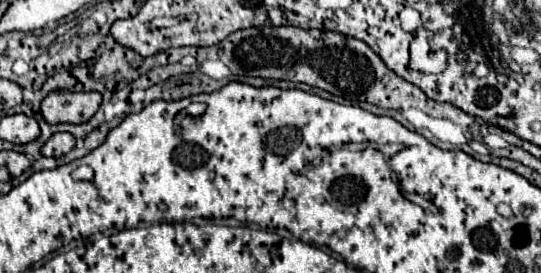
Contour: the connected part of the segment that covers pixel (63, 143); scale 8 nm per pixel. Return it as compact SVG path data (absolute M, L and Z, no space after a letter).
M55 133L51 141L47 141L41 149L45 157L61 157L75 147L75 137L71 133Z

